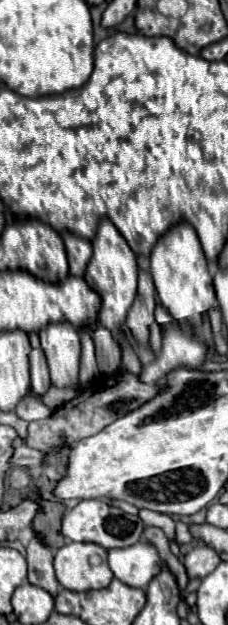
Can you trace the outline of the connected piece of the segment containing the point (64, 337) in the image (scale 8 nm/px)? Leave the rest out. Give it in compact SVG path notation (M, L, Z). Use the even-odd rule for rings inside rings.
M49 323L39 331L41 347L45 351L51 383L55 387L75 387L79 377L81 343L71 323Z

